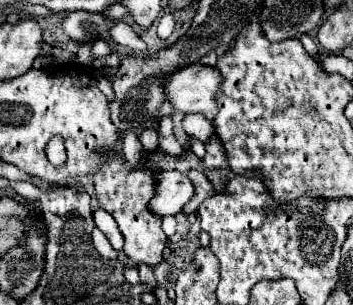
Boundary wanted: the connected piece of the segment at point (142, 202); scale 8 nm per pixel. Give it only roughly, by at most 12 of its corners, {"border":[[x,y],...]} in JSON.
{"border":[[109,155],[95,195],[133,263],[159,265],[167,237],[149,209],[159,169]]}

